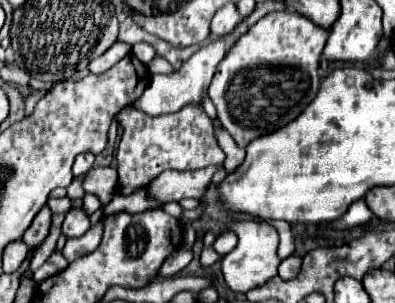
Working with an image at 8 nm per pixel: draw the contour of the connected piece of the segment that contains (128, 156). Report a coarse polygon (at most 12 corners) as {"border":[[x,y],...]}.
{"border":[[201,105],[151,117],[115,119],[123,177],[221,165],[225,153]]}

